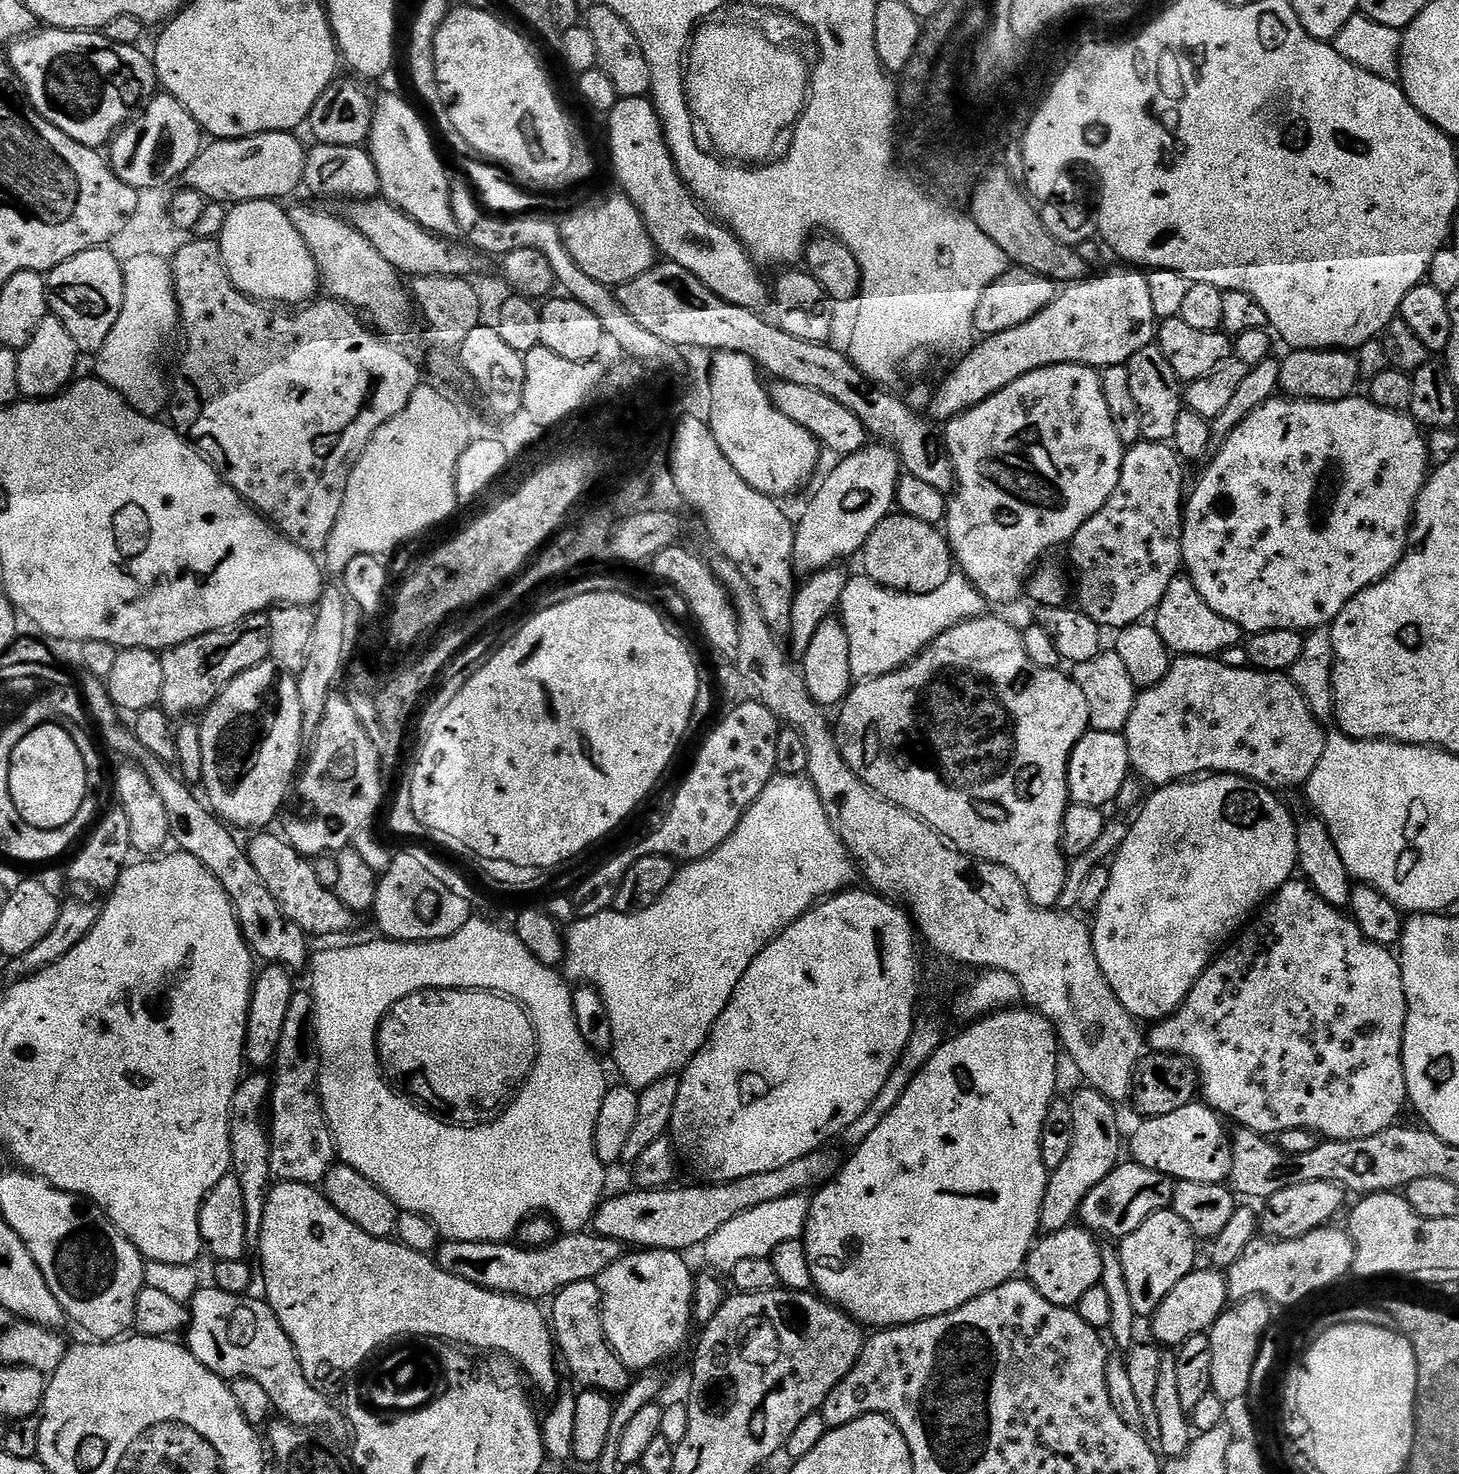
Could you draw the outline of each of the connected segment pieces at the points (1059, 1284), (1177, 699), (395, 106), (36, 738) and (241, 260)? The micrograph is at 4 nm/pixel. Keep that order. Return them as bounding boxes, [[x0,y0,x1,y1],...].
[[1022,1226,1101,1308],[1122,656,1326,790],[366,92,458,238],[9,722,90,828],[218,200,318,306]]

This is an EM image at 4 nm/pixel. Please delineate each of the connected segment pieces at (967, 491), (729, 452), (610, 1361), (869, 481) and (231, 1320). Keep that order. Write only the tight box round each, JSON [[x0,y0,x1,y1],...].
[[942,364,1126,606],[706,351,822,500],[550,1280,630,1397],[792,443,902,574],[186,1286,342,1430]]

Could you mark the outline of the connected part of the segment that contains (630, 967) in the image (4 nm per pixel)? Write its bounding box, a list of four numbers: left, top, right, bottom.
[562,775,854,1090]

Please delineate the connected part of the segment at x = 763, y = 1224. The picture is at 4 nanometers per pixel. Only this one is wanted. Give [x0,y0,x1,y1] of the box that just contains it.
[702,1194,809,1274]

